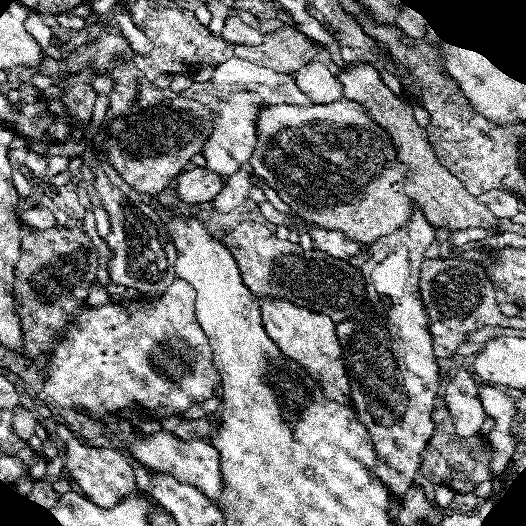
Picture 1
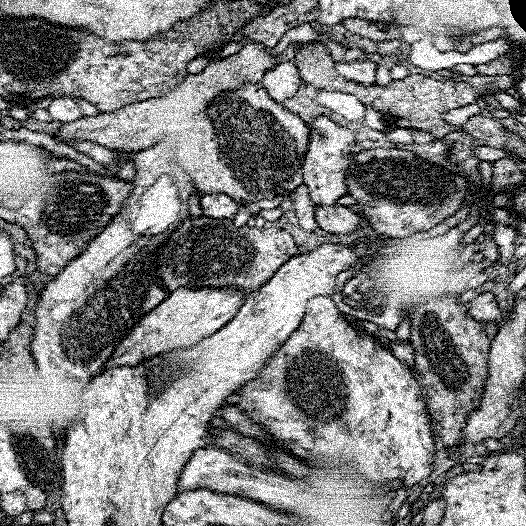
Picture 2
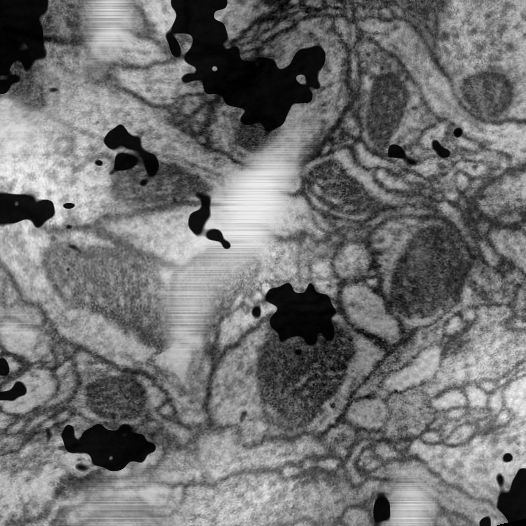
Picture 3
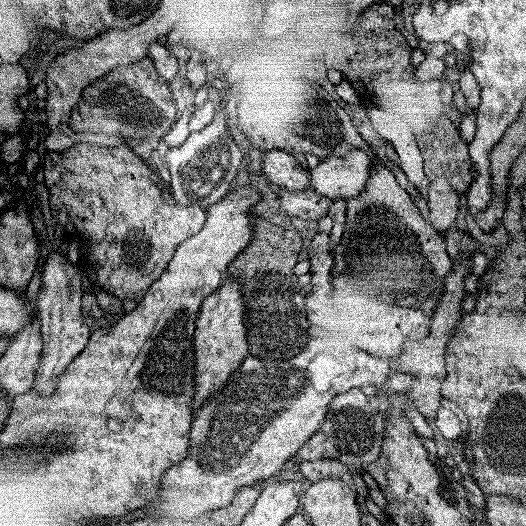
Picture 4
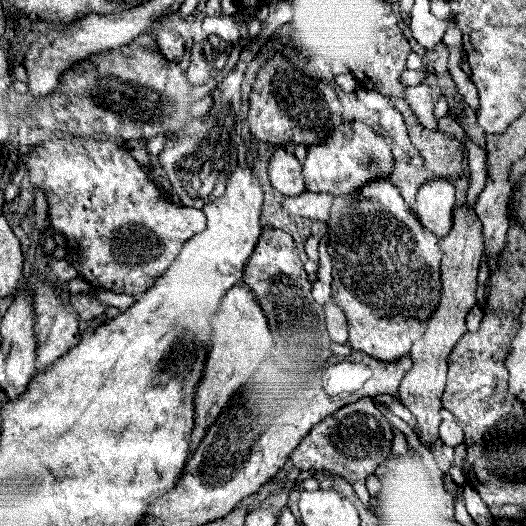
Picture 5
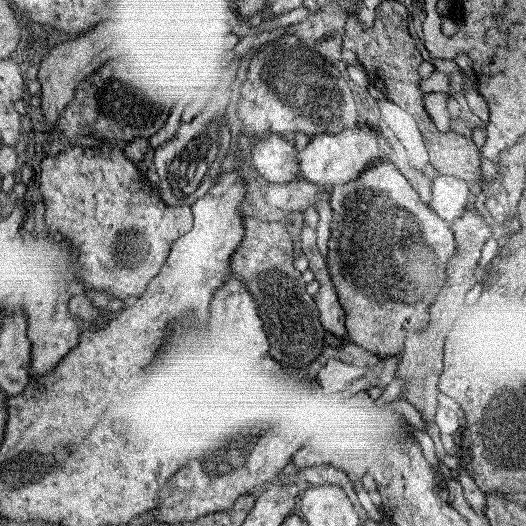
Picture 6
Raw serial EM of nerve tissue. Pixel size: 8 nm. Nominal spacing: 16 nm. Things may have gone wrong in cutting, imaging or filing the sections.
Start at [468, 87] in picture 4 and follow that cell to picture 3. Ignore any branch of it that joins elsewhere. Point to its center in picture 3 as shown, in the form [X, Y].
[460, 436]

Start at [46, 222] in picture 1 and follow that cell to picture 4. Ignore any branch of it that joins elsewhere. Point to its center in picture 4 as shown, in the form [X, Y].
[167, 65]

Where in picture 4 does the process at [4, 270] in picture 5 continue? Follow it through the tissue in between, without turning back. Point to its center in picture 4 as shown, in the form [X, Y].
[14, 254]

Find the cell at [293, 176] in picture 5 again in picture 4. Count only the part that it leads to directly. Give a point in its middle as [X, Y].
[283, 170]

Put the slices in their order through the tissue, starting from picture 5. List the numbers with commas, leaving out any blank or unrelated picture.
5, 2, 1, 6, 3, 4

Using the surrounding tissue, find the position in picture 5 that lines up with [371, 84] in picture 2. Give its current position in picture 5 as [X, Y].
[407, 92]

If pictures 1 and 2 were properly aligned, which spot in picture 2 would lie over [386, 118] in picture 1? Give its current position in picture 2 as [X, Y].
[224, 81]

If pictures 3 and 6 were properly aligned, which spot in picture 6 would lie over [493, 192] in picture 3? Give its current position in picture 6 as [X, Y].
[236, 0]

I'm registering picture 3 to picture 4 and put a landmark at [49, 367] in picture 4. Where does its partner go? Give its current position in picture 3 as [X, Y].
[121, 75]

